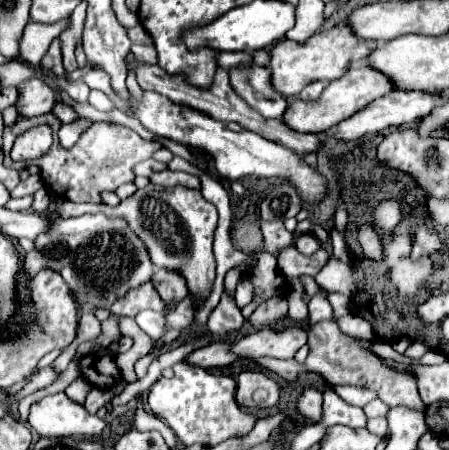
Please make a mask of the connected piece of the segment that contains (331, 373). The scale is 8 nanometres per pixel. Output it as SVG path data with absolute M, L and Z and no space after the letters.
M323 320L319 324L315 324L313 328L307 328L309 334L309 356L305 364L299 364L288 360L279 360L271 357L261 357L257 362L261 362L265 368L277 372L281 378L293 382L297 378L297 374L301 372L317 372L321 374L329 384L351 384L351 386L361 386L361 388L373 388L379 398L389 406L401 406L405 404L407 408L413 410L423 410L423 402L419 398L417 392L417 378L411 372L405 370L397 370L393 366L383 364L373 350L371 350L371 342L369 340L357 340L357 338L347 338L347 334L341 332L341 328L337 326L337 322L333 320Z

